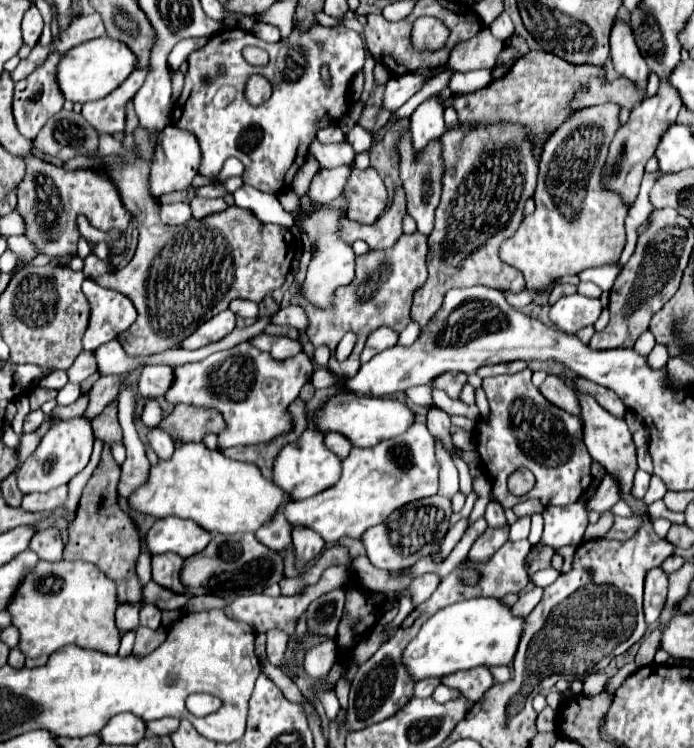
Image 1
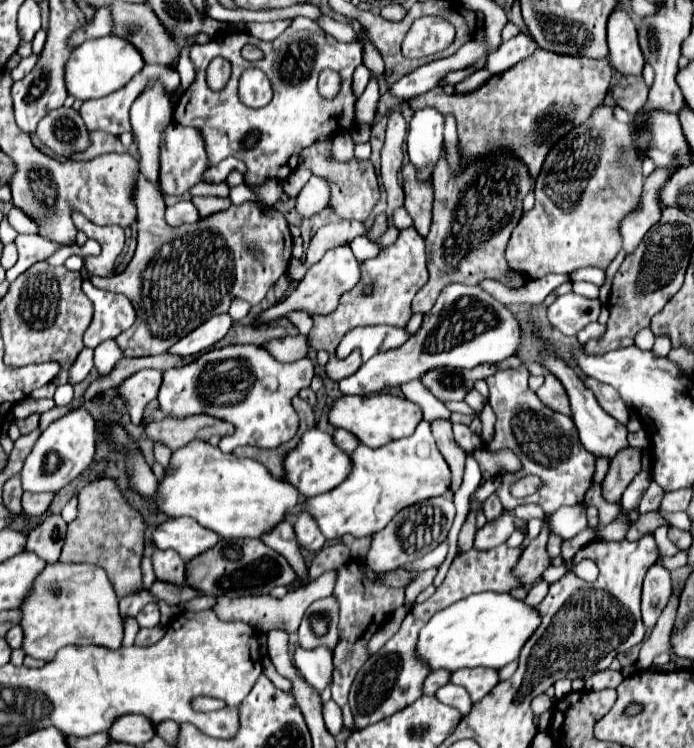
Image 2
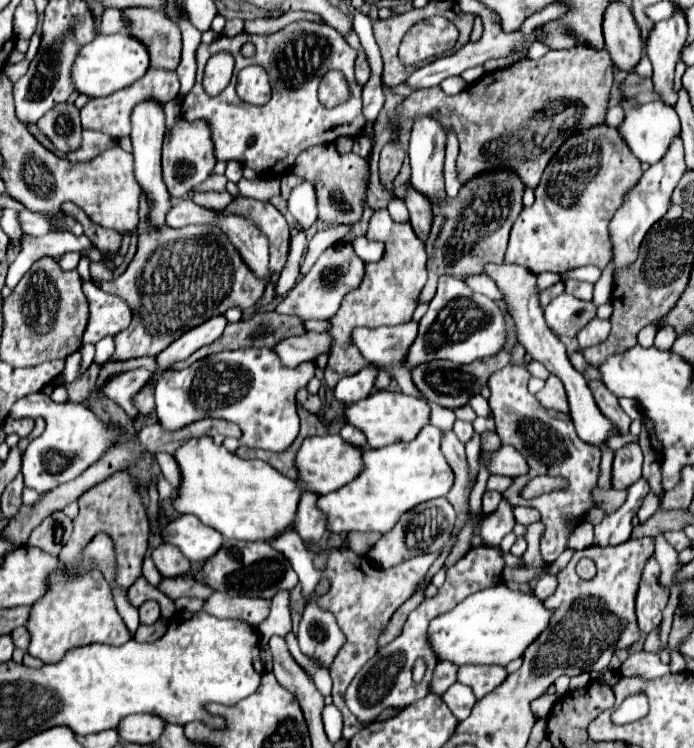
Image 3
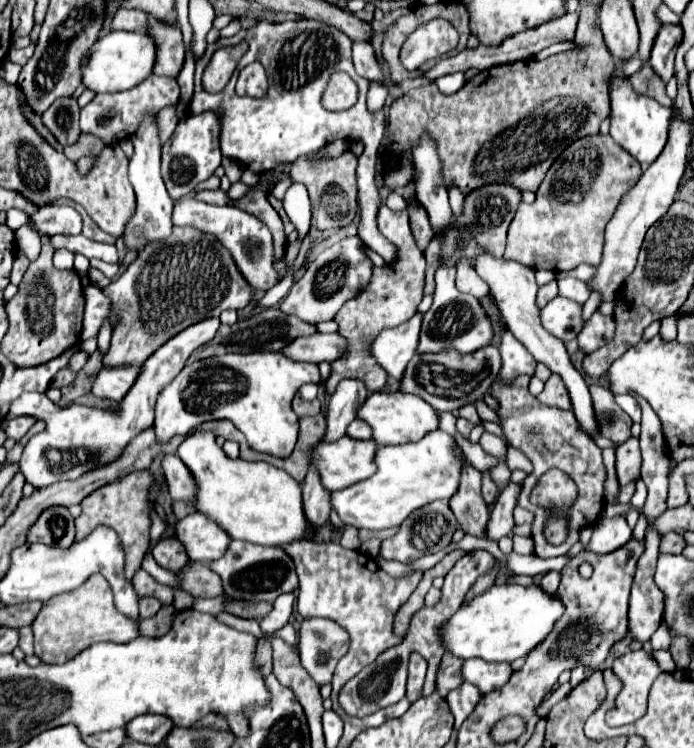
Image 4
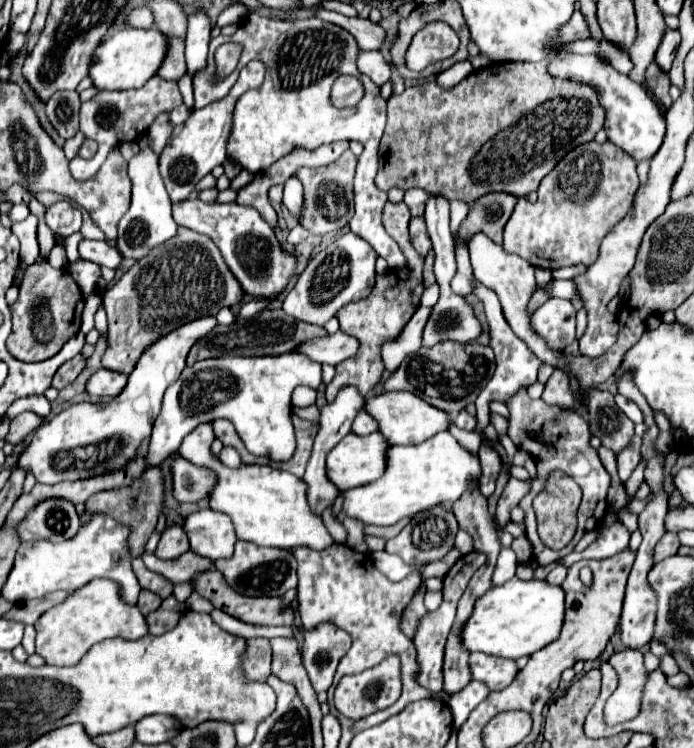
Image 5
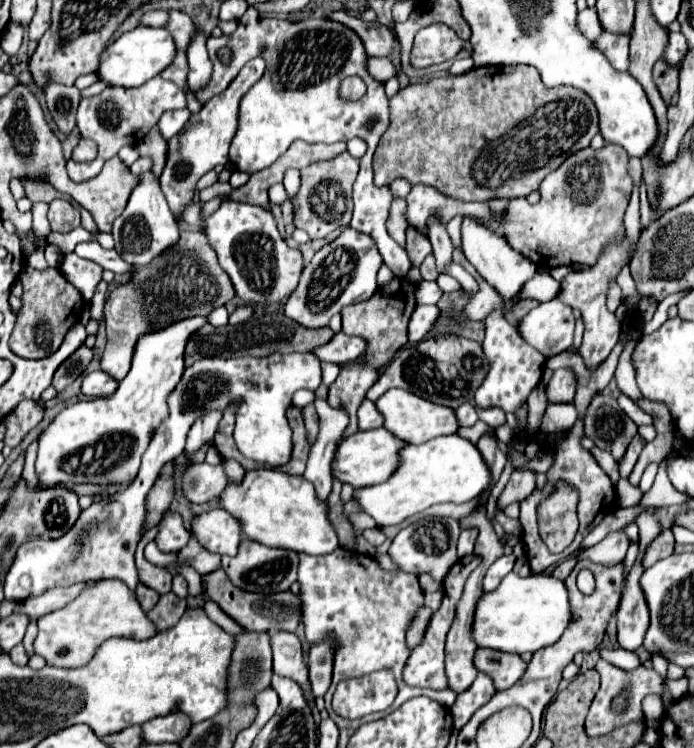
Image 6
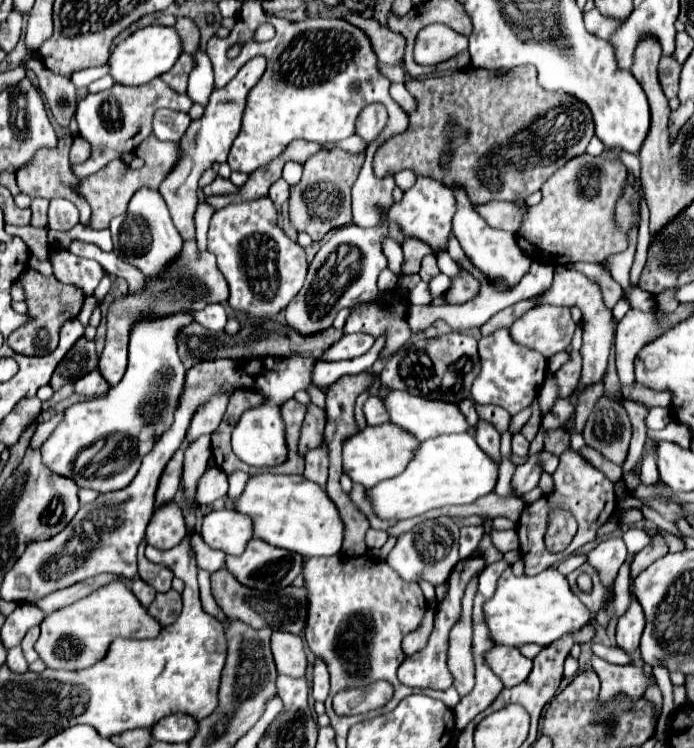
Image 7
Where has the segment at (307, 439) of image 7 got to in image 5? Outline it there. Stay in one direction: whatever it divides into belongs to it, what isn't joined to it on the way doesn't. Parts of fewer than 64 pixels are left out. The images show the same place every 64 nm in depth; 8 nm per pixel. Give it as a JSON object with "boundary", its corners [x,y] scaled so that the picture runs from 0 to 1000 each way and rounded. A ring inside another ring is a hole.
{"boundary":[[[455,540],[441,543],[441,545],[429,545],[429,543],[424,543],[424,545],[421,545],[421,551],[424,551],[427,556],[432,556],[432,559],[441,559],[441,561],[450,561],[450,564],[455,564],[455,561],[458,561],[458,556],[461,556],[461,551],[458,551],[458,543],[455,543]]]}

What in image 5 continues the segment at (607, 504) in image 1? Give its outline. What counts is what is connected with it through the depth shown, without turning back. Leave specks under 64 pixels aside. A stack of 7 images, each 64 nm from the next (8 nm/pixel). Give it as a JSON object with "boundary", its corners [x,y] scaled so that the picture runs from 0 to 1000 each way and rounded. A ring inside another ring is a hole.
{"boundary":[[[914,583],[908,588],[908,596],[896,599],[888,610],[890,610],[890,634],[893,634],[893,642],[902,644],[908,639],[908,634],[914,631],[914,626],[919,623],[919,618],[924,614],[924,596],[925,586]]]}

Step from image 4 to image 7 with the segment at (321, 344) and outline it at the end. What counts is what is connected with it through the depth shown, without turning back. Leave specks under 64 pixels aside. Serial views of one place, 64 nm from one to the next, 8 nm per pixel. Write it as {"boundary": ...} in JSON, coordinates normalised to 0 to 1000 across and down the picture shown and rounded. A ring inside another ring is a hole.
{"boundary":[[[496,447],[464,473],[464,481],[504,481],[527,473],[533,465],[536,452],[530,447]]]}

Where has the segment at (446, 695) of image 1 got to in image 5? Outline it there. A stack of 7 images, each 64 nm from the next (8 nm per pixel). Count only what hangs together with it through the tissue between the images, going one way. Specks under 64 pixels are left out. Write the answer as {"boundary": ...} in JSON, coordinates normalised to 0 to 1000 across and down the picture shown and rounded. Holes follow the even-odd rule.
{"boundary":[[[677,912],[677,914],[671,914],[663,925],[651,928],[648,936],[646,936],[646,944],[648,944],[651,957],[654,957],[654,971],[663,973],[663,971],[671,965],[674,955],[677,955],[703,928],[706,928],[703,920],[697,920],[697,914],[692,914],[692,912]]]}

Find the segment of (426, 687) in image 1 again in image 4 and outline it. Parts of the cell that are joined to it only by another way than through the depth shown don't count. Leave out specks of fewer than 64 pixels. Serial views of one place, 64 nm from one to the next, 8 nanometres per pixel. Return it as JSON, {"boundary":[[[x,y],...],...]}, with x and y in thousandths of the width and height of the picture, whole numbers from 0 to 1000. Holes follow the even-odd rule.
{"boundary":[[[640,877],[631,893],[631,906],[628,906],[628,925],[634,930],[643,930],[651,920],[660,920],[669,909],[663,904],[666,882],[657,882],[657,877]]]}

